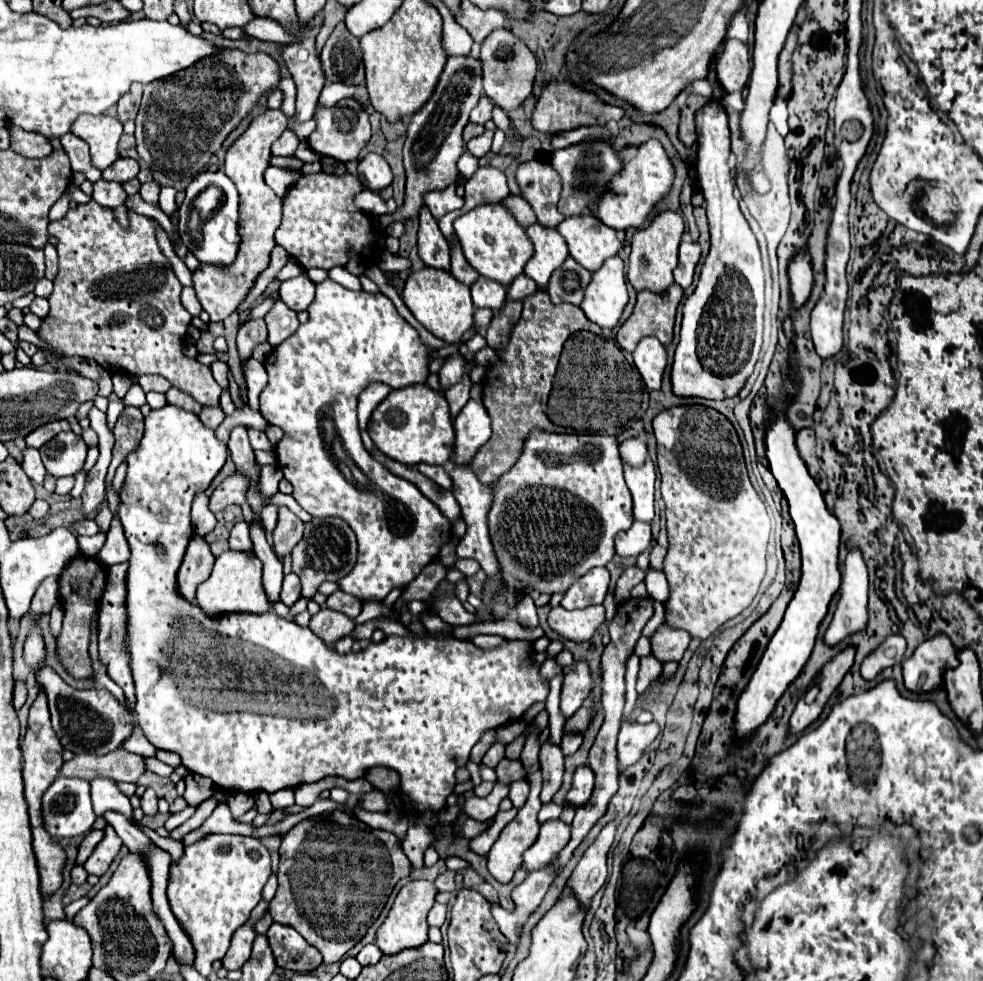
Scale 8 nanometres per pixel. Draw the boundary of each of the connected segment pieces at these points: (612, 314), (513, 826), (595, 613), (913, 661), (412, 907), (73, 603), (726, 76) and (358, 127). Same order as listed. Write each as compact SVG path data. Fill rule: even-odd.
M610 257L604 265L594 271L590 285L584 291L582 311L586 317L602 329L612 329L620 321L620 315L628 303L626 275L622 259Z
M541 770L538 773L530 773L528 775L528 781L530 781L530 795L528 795L528 801L526 805L518 811L518 815L502 829L498 841L492 845L490 853L488 853L488 871L492 873L492 877L496 877L500 883L508 883L514 875L514 871L522 865L522 853L536 841L538 837L538 829L540 829L540 823L538 823L538 811L542 807L542 801L540 801L540 789L542 789L543 779Z
M592 605L586 609L574 609L566 611L564 607L554 607L548 615L548 625L564 639L570 641L588 641L598 625L604 623L604 607L602 605Z
M936 633L936 637L930 637L926 641L922 641L916 651L912 653L912 657L908 657L902 663L902 671L904 671L904 685L910 691L922 693L922 691L932 691L936 687L942 685L942 673L946 667L956 667L956 649L952 645L952 641L944 635L944 633Z
M410 881L400 889L386 921L380 925L380 929L376 933L376 945L380 947L380 951L384 955L394 955L408 947L420 947L428 941L426 915L428 915L428 909L432 909L432 905L434 905L436 893L438 891L434 887L434 883L430 883L430 881Z
M92 557L76 559L60 575L60 599L62 599L62 607L64 607L64 623L62 623L62 633L58 637L58 651L60 651L60 661L76 679L92 677L92 665L90 665L90 655L88 655L90 621L92 621L92 615L96 613L100 597L104 593L104 583L106 583L104 567L100 563L96 563Z
M728 39L724 51L716 61L716 73L726 93L740 91L750 77L750 59L746 43L738 39Z
M342 99L342 101L338 101L330 109L316 107L316 113L314 115L318 119L318 127L316 127L316 131L308 139L310 147L316 153L334 157L334 159L338 159L342 163L358 159L360 151L370 141L370 121L368 121L368 113L364 111L362 105L356 99Z

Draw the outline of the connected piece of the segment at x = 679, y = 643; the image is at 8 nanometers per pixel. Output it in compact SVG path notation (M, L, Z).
M660 625L660 629L652 635L652 655L660 661L680 661L684 651L688 649L690 635L686 631L672 629L668 625Z

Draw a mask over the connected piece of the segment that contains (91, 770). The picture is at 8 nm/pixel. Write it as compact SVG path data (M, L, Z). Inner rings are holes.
M116 749L116 753L108 753L104 757L92 755L76 755L70 761L62 763L62 777L80 777L92 781L94 777L108 777L116 781L134 783L144 773L144 763L140 755L128 753L124 749Z

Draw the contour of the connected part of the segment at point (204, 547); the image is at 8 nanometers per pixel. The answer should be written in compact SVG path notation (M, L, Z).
M194 535L186 549L182 567L178 569L178 591L188 601L194 601L196 587L208 579L212 565L214 565L214 555L210 551L210 545L204 541L204 537Z

